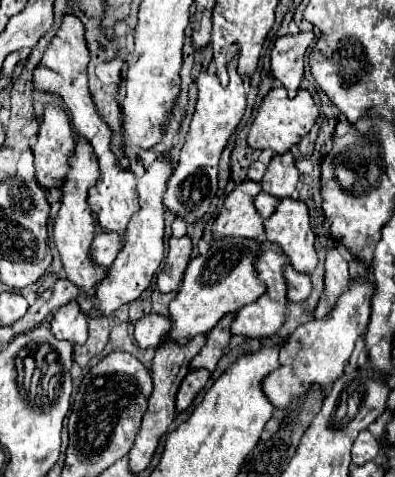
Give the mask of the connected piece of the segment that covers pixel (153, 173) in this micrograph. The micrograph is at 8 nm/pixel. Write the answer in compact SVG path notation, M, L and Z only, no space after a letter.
M165 157L165 159L153 161L147 167L145 175L137 181L141 209L129 221L125 247L119 251L119 255L113 261L113 265L109 267L105 279L99 283L95 295L93 297L81 295L77 299L77 303L79 303L81 311L85 311L85 315L91 315L93 309L97 309L99 315L111 315L121 305L135 301L149 287L153 275L159 271L159 265L163 261L163 213L165 213L163 211L163 193L167 189L167 179L171 177L171 173L173 173L173 165Z

